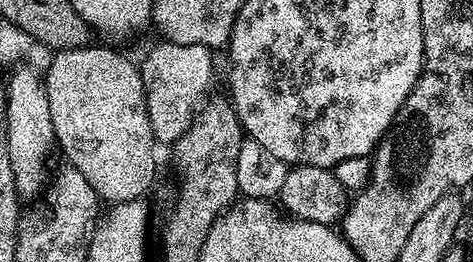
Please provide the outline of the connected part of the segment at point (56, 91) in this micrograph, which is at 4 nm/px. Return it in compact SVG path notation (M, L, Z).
M91 44L78 49L57 50L44 72L48 108L52 115L54 137L66 156L65 161L85 176L99 199L115 202L139 201L151 186L156 174L156 149L151 121L148 120L146 93L141 69L122 53Z

